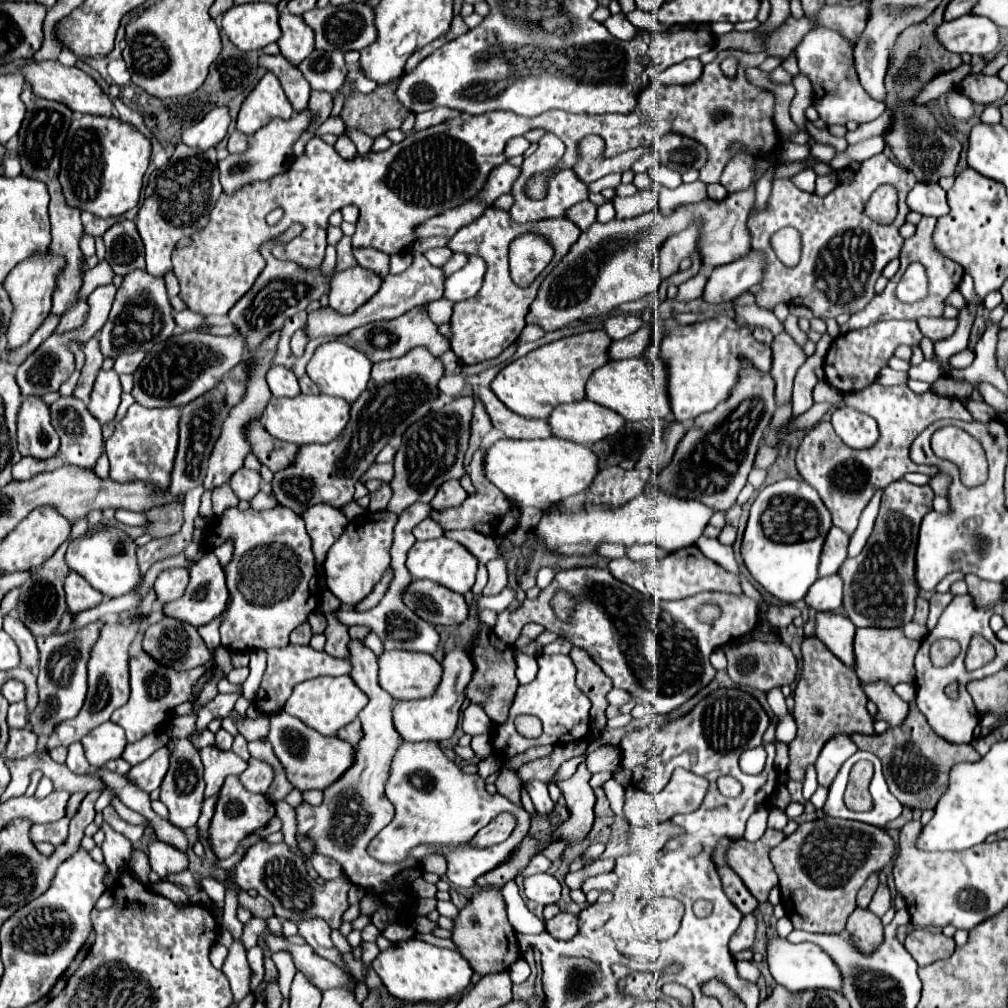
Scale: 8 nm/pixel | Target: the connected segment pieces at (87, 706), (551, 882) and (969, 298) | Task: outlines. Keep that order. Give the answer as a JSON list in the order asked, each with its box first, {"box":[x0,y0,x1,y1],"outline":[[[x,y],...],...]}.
[{"box":[46,618,140,750],"outline":[[[134,618],[130,624],[120,624],[120,622],[104,624],[98,642],[92,648],[90,662],[88,662],[88,694],[86,694],[84,706],[82,706],[82,710],[78,712],[76,718],[64,722],[64,726],[70,728],[70,732],[66,736],[60,738],[60,734],[54,728],[54,732],[50,734],[50,738],[46,742],[46,750],[52,750],[52,748],[56,748],[60,744],[70,746],[72,742],[76,742],[84,734],[88,734],[92,728],[96,728],[102,722],[110,720],[112,712],[116,708],[120,708],[122,704],[126,704],[126,700],[130,696],[130,686],[128,686],[128,646],[136,636],[138,626],[140,626],[138,618]]]},{"box":[524,872,562,906],"outline":[[[544,872],[544,874],[528,876],[524,880],[524,892],[532,902],[548,906],[548,904],[556,904],[560,900],[562,886],[552,874]]]},{"box":[958,274,982,306],"outline":[[[966,274],[964,276],[964,280],[962,280],[962,284],[960,284],[960,288],[958,288],[960,292],[962,292],[962,296],[964,296],[964,300],[968,302],[968,304],[976,304],[976,306],[982,306],[982,298],[978,298],[978,296],[974,296],[974,286],[972,286],[972,278]]]}]

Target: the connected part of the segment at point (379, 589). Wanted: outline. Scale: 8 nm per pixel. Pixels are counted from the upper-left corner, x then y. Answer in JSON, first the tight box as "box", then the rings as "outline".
{"box":[356,568,394,612],"outline":[[[388,568],[388,570],[386,570],[386,576],[382,576],[382,580],[374,586],[372,594],[370,594],[364,602],[360,602],[360,604],[356,606],[356,610],[358,610],[358,612],[364,612],[364,610],[374,608],[374,606],[384,598],[384,594],[386,594],[386,590],[388,590],[388,586],[390,586],[392,578],[394,578],[394,570],[392,570],[392,568]]]}

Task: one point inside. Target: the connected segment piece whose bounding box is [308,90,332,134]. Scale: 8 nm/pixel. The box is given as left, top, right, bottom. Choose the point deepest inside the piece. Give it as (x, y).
(321, 102)

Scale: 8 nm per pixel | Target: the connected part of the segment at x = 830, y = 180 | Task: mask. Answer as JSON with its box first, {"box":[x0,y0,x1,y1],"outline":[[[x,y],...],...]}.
{"box":[814,172,838,196],"outline":[[[836,172],[826,174],[826,176],[818,176],[818,178],[816,178],[816,190],[814,190],[814,194],[818,194],[818,196],[826,196],[830,190],[834,190],[836,184],[838,184],[838,176],[836,176]]]}

